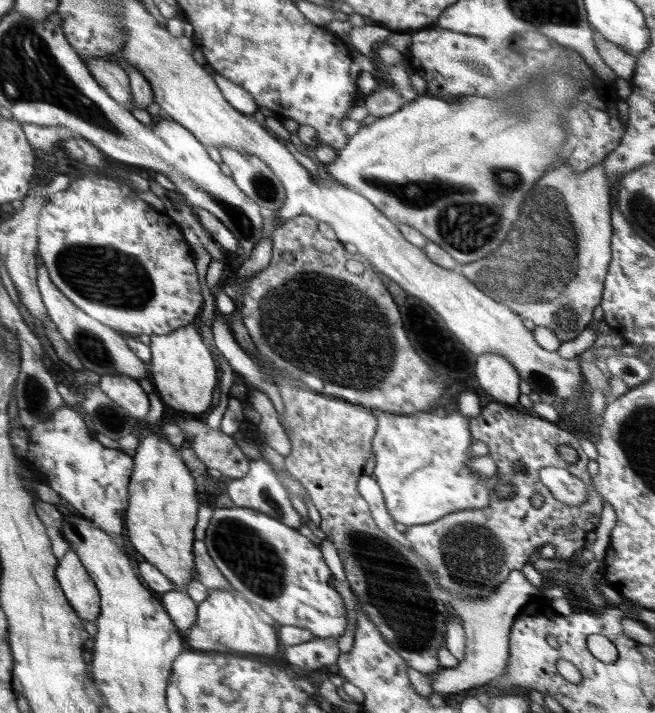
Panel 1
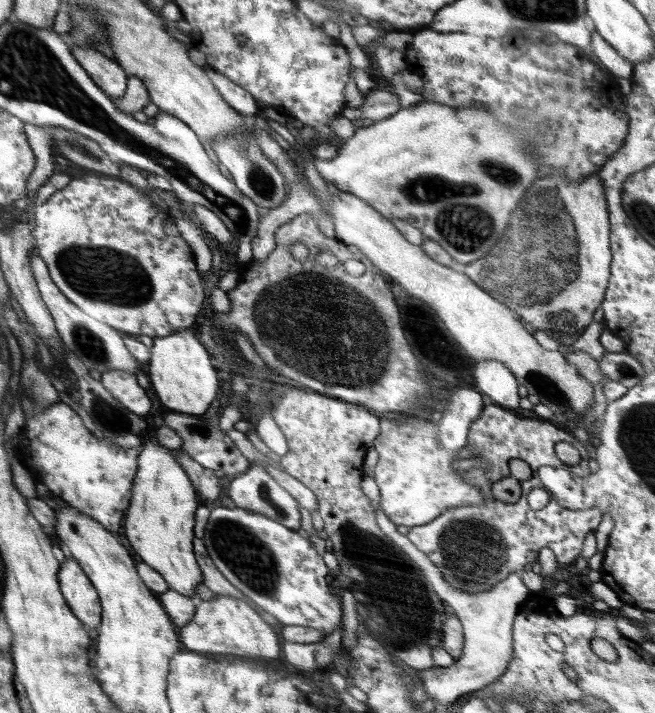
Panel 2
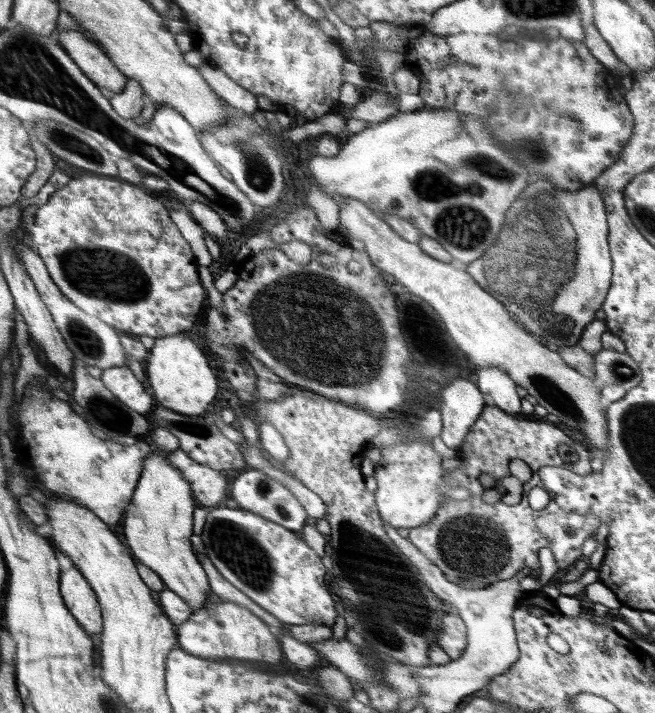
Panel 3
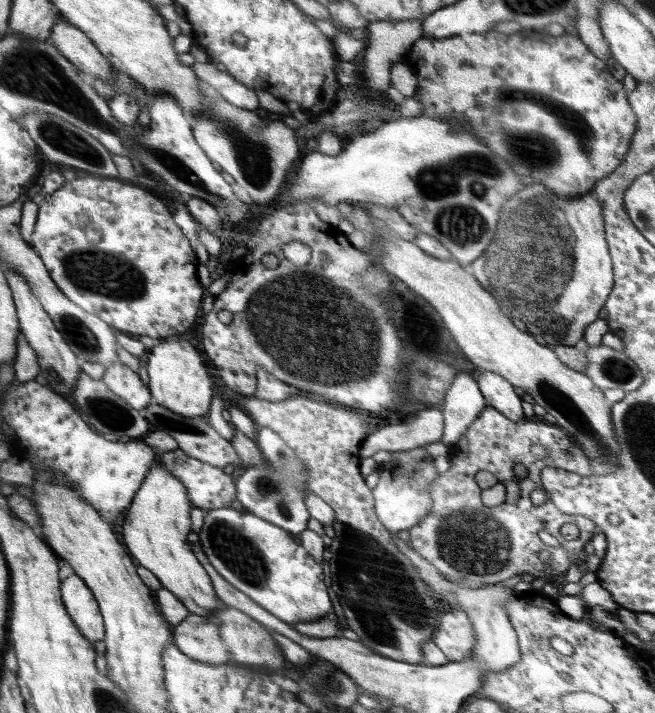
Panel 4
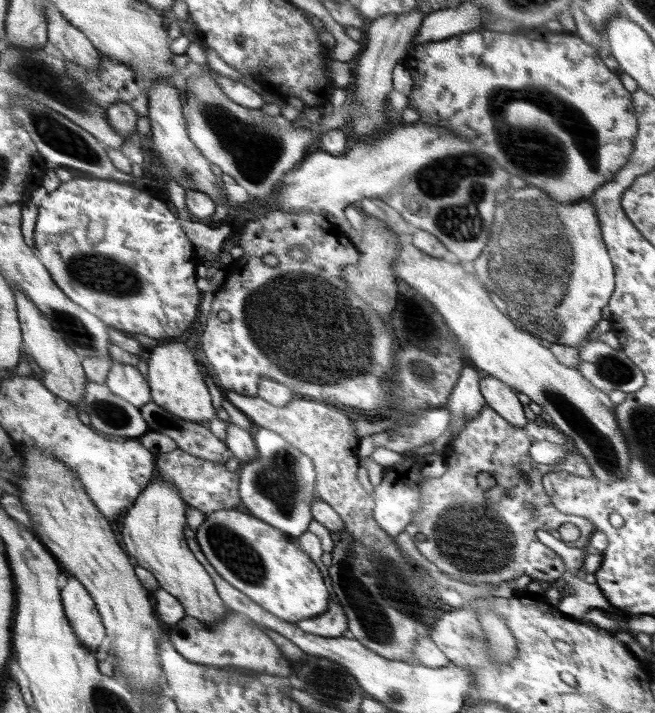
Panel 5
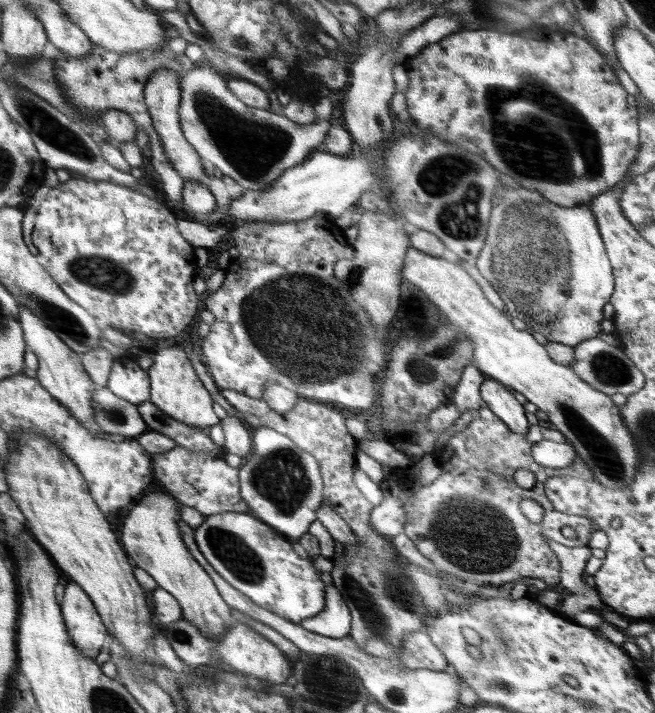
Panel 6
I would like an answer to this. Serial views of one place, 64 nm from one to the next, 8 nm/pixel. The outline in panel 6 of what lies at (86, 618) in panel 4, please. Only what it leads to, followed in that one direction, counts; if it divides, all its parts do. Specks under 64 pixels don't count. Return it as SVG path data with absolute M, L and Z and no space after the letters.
M74 581L61 591L63 616L74 645L84 656L95 659L108 633L99 611L88 593Z

